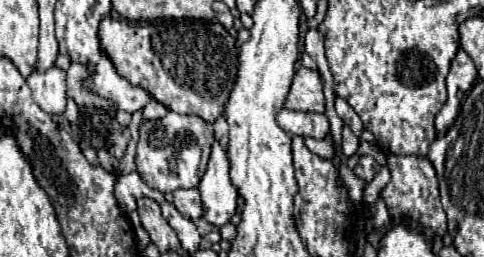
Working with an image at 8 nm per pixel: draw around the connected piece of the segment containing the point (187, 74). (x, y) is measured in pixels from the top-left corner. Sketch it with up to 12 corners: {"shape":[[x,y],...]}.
{"shape":[[105,16],[101,52],[167,110],[215,122],[237,78],[219,22]]}

